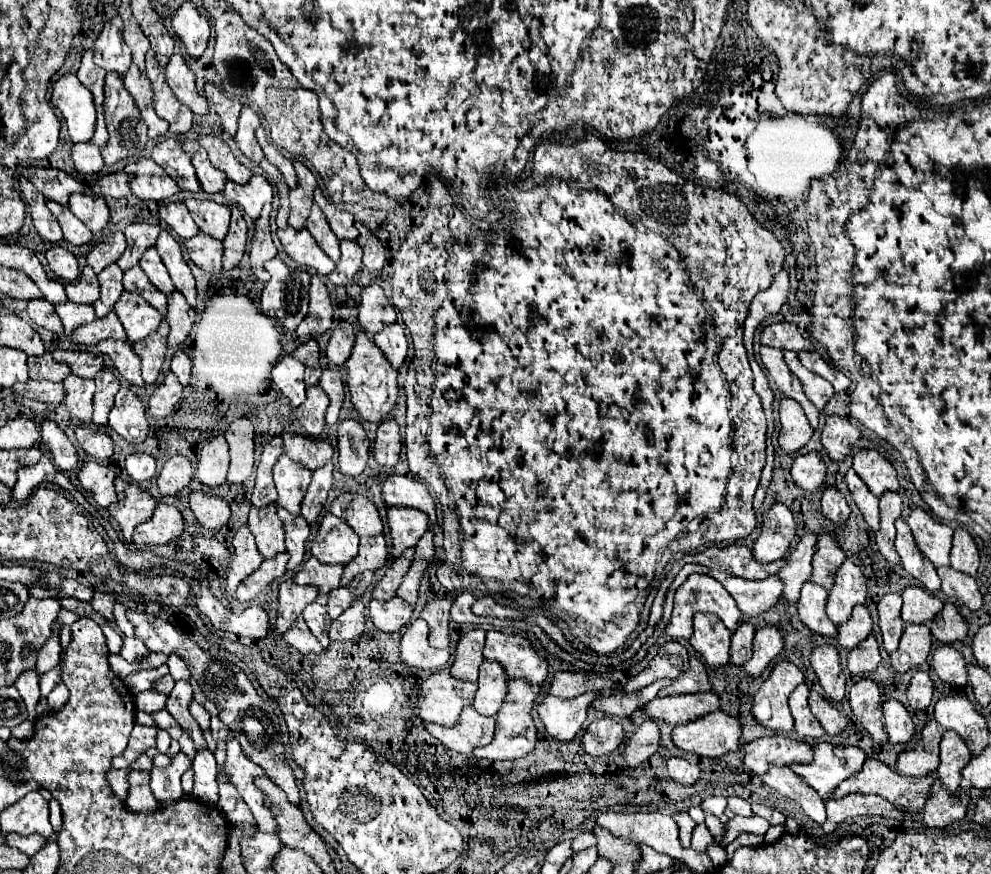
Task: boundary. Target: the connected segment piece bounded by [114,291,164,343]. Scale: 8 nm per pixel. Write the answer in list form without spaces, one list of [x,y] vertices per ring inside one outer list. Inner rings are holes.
[[[124,291],[120,295],[120,299],[116,301],[116,307],[114,307],[114,313],[120,317],[130,343],[136,343],[136,341],[148,337],[150,333],[154,333],[158,329],[160,321],[164,319],[138,293],[130,293],[130,291]]]

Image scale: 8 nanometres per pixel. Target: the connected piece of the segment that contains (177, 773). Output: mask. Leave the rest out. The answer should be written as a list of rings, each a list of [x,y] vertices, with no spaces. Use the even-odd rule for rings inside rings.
[[[178,753],[168,767],[152,767],[150,771],[150,789],[158,801],[178,801],[182,797],[180,777],[190,769],[190,759],[184,753]]]

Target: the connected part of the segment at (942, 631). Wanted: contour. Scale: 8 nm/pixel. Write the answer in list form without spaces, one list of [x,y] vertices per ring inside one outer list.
[[[946,603],[940,611],[940,627],[938,627],[938,615],[932,619],[930,623],[930,633],[936,641],[940,643],[954,643],[954,641],[962,641],[968,633],[968,625],[966,621],[960,617],[958,609],[952,603]]]

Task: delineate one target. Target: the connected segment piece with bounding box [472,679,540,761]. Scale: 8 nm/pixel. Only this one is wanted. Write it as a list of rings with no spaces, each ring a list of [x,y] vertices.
[[[512,679],[508,683],[508,693],[504,697],[504,703],[496,713],[496,730],[492,743],[484,747],[477,747],[473,750],[472,756],[478,759],[504,761],[520,759],[520,757],[528,755],[538,743],[536,727],[532,723],[532,715],[530,715],[534,699],[536,699],[538,693],[540,693],[540,687],[530,685],[524,679]]]

